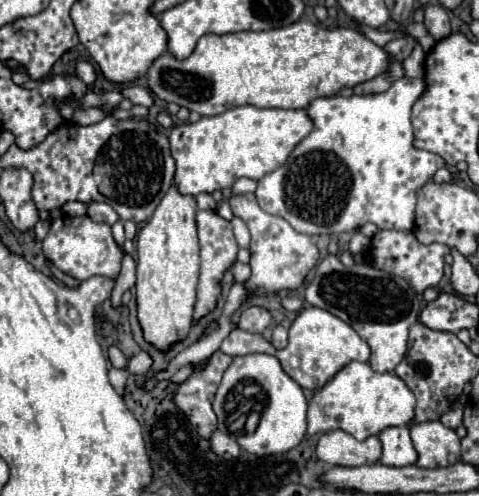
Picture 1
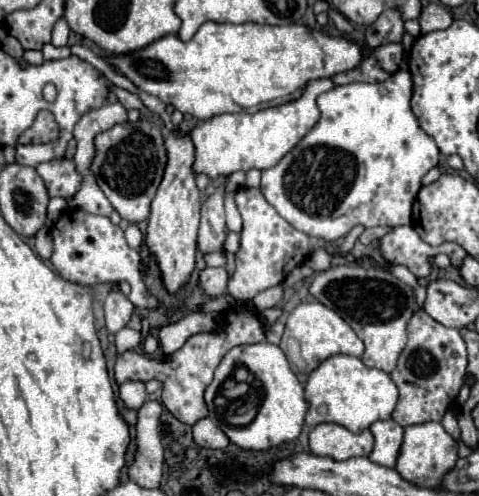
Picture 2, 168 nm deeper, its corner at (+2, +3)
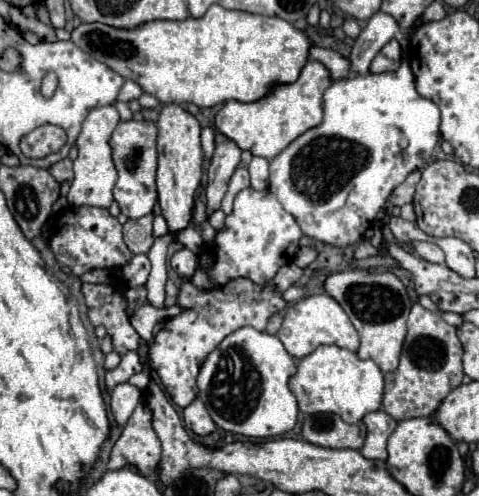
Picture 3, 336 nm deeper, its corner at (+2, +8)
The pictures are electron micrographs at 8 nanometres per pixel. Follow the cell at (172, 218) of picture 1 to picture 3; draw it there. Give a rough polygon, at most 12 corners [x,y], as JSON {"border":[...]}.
{"border":[[179,104],[159,120],[157,194],[169,234],[191,224],[201,126]]}

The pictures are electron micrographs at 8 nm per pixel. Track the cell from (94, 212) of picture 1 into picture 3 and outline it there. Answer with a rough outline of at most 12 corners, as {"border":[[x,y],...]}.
{"border":[[113,104],[95,108],[77,138],[73,206],[109,208],[117,172],[107,144]]}

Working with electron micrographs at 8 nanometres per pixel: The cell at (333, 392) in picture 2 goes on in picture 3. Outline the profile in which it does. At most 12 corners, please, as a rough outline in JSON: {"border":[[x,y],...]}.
{"border":[[319,346],[291,378],[299,410],[347,424],[381,408],[373,360]]}

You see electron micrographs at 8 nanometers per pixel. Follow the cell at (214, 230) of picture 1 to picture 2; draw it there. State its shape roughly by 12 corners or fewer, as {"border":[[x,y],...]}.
{"border":[[225,183],[201,207],[199,251],[223,251]]}

